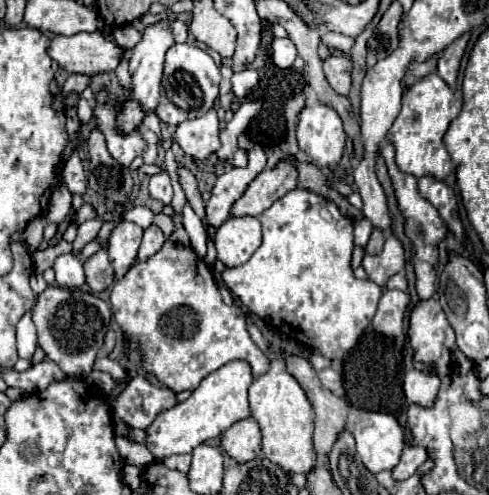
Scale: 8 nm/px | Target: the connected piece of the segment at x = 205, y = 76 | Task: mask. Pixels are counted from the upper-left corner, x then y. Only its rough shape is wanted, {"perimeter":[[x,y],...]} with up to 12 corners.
{"perimeter":[[171,45],[159,121],[203,117],[221,71],[205,49]]}

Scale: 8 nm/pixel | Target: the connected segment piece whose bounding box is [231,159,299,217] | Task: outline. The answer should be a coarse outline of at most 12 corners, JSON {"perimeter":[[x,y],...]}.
{"perimeter":[[281,159],[261,171],[231,215],[259,217],[297,189],[297,167]]}

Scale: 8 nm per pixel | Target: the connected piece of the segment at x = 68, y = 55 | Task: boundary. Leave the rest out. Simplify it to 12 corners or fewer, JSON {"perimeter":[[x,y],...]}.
{"perimeter":[[101,31],[51,37],[47,53],[69,75],[113,71],[125,49]]}

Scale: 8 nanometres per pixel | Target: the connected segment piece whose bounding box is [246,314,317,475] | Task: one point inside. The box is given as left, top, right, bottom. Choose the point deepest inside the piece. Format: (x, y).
(278, 404)

